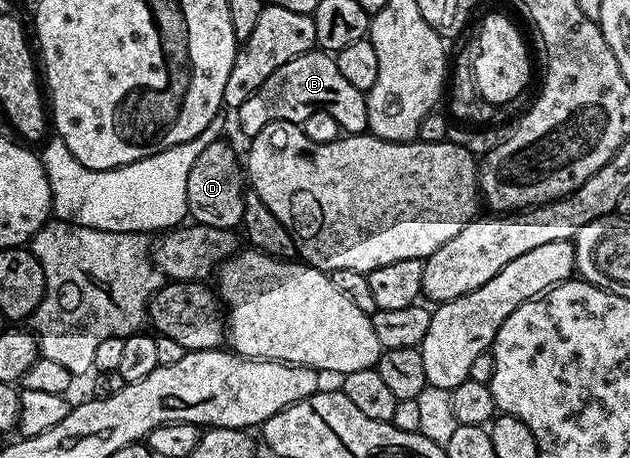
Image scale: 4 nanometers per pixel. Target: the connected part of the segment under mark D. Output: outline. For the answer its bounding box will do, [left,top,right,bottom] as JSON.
[187,139,245,230]

